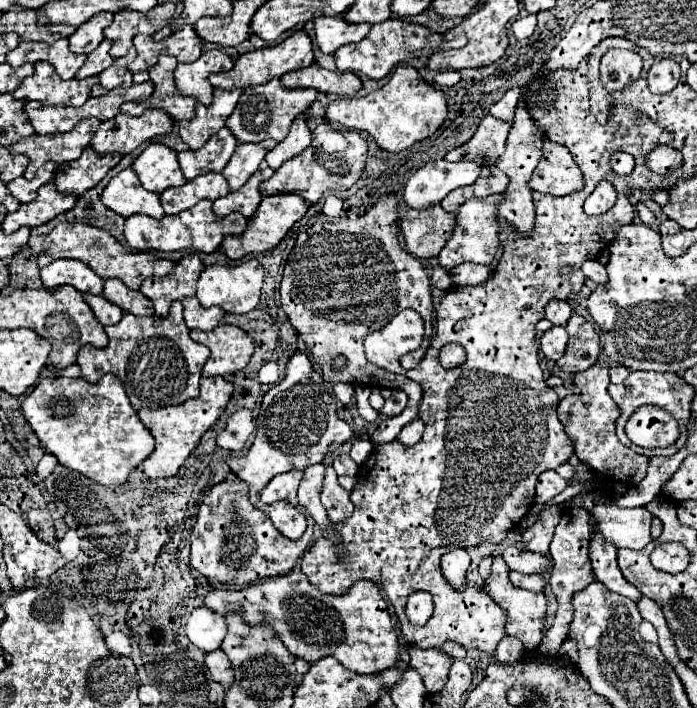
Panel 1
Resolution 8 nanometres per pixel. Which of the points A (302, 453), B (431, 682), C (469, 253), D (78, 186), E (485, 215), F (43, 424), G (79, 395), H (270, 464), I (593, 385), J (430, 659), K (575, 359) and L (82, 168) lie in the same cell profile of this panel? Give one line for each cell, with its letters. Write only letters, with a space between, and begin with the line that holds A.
A H
B J
C E
D L
F G
I
K

